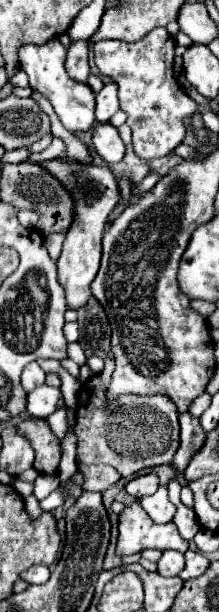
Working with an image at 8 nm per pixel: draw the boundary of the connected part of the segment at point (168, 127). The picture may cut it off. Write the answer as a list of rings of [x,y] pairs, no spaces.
[[[156,28],[132,44],[122,40],[96,42],[94,58],[98,70],[102,74],[110,74],[120,88],[120,108],[128,114],[126,124],[132,128],[132,148],[136,156],[154,160],[172,154],[188,134],[184,120],[194,114],[196,102],[174,78],[174,38],[166,28]]]

